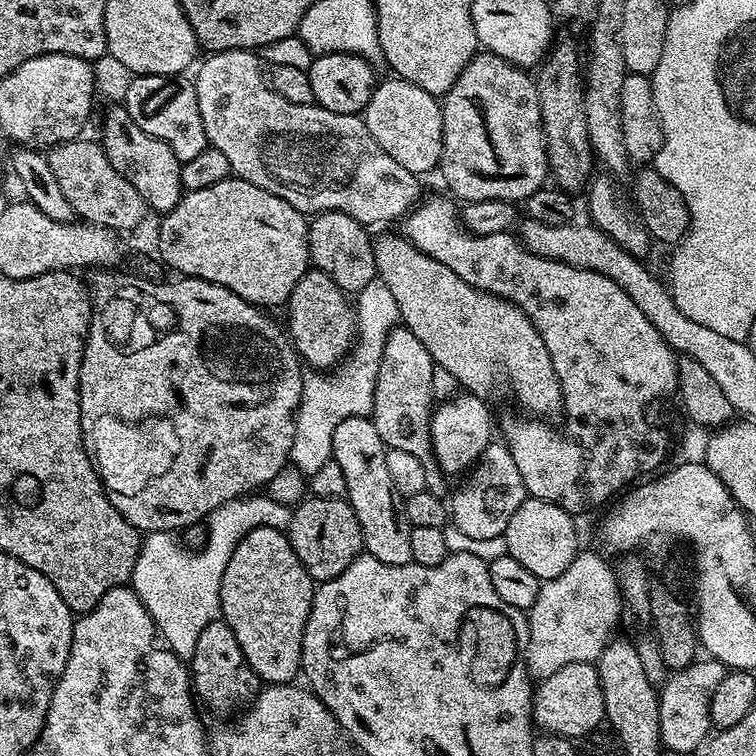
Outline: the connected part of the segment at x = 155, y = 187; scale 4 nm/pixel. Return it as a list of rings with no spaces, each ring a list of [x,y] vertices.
[[[123,103],[116,105],[104,116],[104,129],[98,135],[99,143],[104,150],[104,156],[118,170],[120,176],[125,176],[138,190],[138,194],[144,199],[145,205],[152,208],[156,214],[169,212],[180,201],[182,189],[180,186],[180,161],[174,158],[170,146],[158,138],[150,138],[146,130],[138,130],[130,118],[130,114],[124,109]]]

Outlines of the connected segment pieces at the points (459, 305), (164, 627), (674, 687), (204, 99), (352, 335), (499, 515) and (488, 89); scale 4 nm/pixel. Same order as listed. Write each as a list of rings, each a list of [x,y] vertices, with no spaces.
[[[388,232],[385,236],[376,236],[372,241],[372,249],[374,250],[374,262],[376,263],[376,275],[382,282],[386,282],[386,287],[390,290],[390,294],[394,294],[394,302],[398,302],[398,310],[403,327],[410,330],[410,334],[414,334],[414,338],[418,338],[418,342],[422,342],[422,346],[426,346],[426,350],[430,350],[430,358],[435,362],[437,369],[446,374],[453,376],[457,385],[465,393],[477,396],[483,400],[492,398],[492,395],[501,388],[504,392],[509,392],[522,407],[536,418],[550,418],[548,416],[561,415],[564,407],[564,395],[560,389],[560,379],[554,370],[554,362],[550,362],[550,350],[546,350],[546,342],[542,342],[542,334],[538,334],[538,330],[534,326],[534,322],[525,314],[516,304],[511,304],[509,300],[501,300],[499,296],[492,296],[488,292],[483,292],[477,288],[471,288],[462,278],[458,278],[458,274],[454,274],[454,270],[450,270],[450,266],[442,266],[442,262],[438,262],[434,258],[430,258],[426,254],[422,254],[422,250],[418,250],[408,241],[403,234],[396,236],[392,232]]]
[[[249,494],[218,506],[206,521],[208,541],[201,552],[191,557],[184,548],[172,552],[172,568],[168,565],[167,532],[150,532],[140,543],[140,553],[132,567],[130,586],[138,594],[142,606],[151,614],[156,631],[165,648],[169,648],[181,660],[191,661],[194,646],[202,630],[220,616],[220,585],[222,574],[226,574],[226,562],[230,554],[250,534],[250,530],[269,528],[287,533],[292,517],[289,505],[276,501],[269,494]]]
[[[696,658],[684,669],[673,671],[664,688],[662,684],[659,689],[660,743],[667,751],[668,748],[672,752],[692,752],[696,747],[699,749],[713,731],[710,698],[714,698],[714,690],[718,690],[718,682],[722,682],[726,667],[720,660],[703,659]]]
[[[239,48],[213,52],[207,59],[195,69],[194,75],[198,114],[202,114],[209,145],[226,154],[239,179],[262,186],[262,190],[290,202],[299,212],[341,212],[365,226],[380,224],[383,220],[399,221],[416,207],[422,196],[417,173],[398,166],[398,162],[374,142],[359,115],[334,114],[334,110],[326,110],[317,103],[286,102],[282,94],[273,90],[265,65],[255,51]]]
[[[309,270],[298,278],[286,305],[286,331],[301,361],[312,370],[328,370],[339,365],[356,342],[356,313],[349,293],[336,285],[325,272]]]
[[[503,442],[488,444],[463,480],[452,500],[450,499],[452,524],[471,538],[500,540],[514,510],[518,510],[518,506],[522,506],[526,498],[517,463],[511,457],[511,451],[506,444]]]
[[[480,50],[472,57],[472,61],[466,66],[466,70],[462,70],[462,74],[458,74],[458,82],[442,97],[442,154],[440,155],[438,172],[444,175],[444,180],[448,183],[449,188],[447,191],[453,197],[459,198],[464,202],[475,200],[524,202],[527,201],[528,197],[533,196],[539,188],[545,187],[546,181],[550,176],[550,169],[548,167],[548,151],[544,141],[542,92],[538,87],[537,81],[535,84],[528,75],[529,73],[525,69],[519,68],[517,64],[510,63],[506,58],[495,56],[493,52],[487,50]]]

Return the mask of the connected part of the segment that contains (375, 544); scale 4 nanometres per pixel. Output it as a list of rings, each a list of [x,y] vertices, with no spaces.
[[[355,416],[346,418],[346,422],[338,422],[332,439],[332,459],[342,466],[342,474],[346,478],[346,499],[358,518],[358,526],[362,526],[364,552],[378,558],[378,562],[402,566],[412,563],[412,528],[398,503],[398,493],[390,482],[390,470],[386,466],[387,453],[388,448],[371,418]]]

